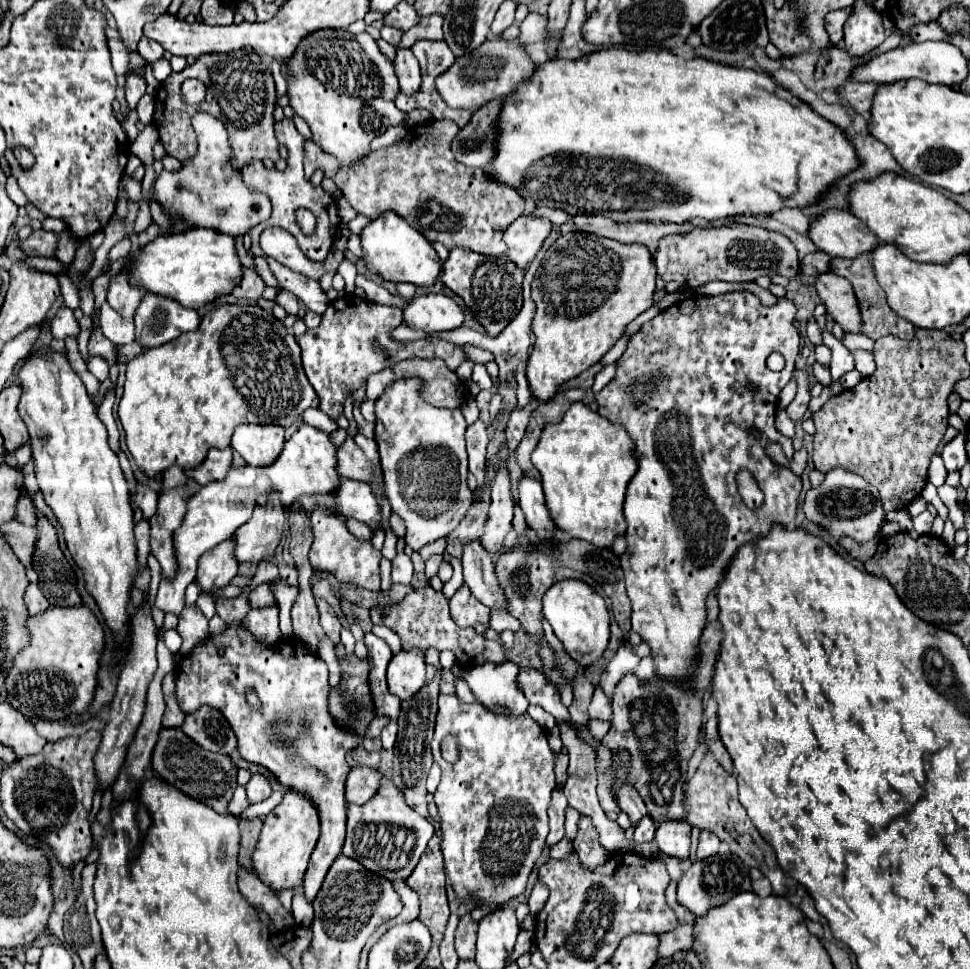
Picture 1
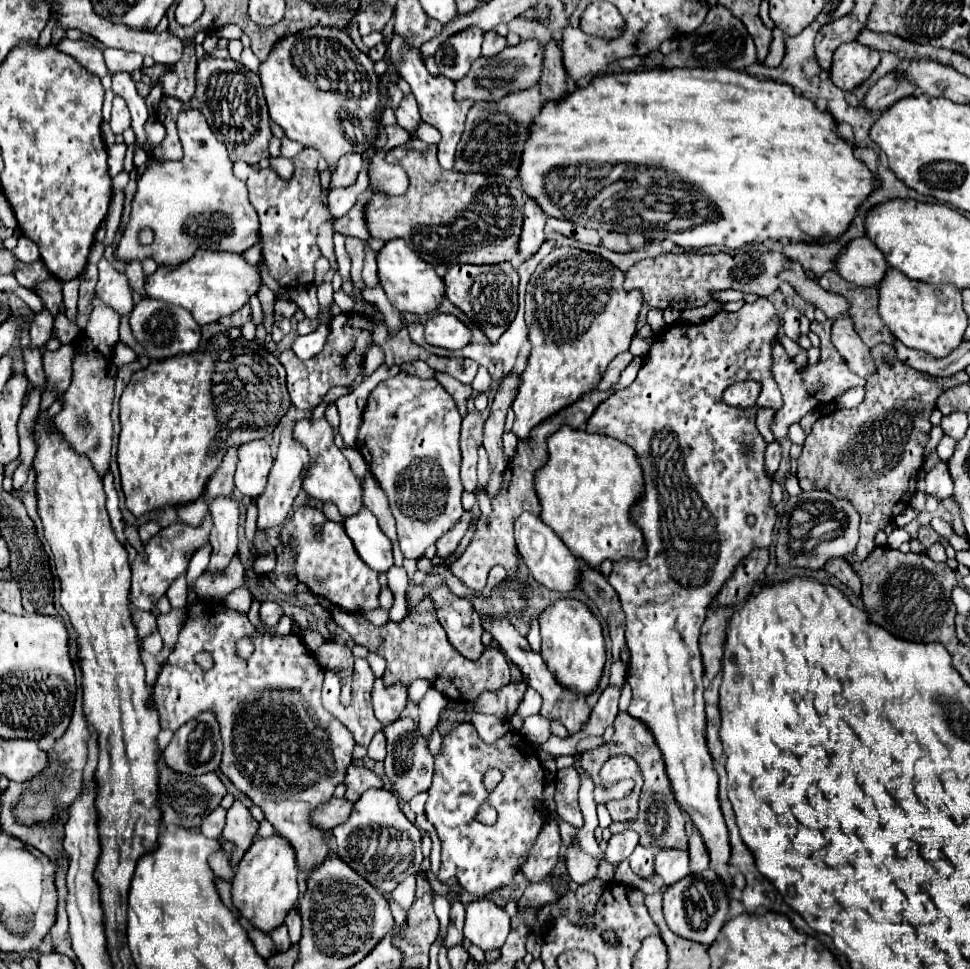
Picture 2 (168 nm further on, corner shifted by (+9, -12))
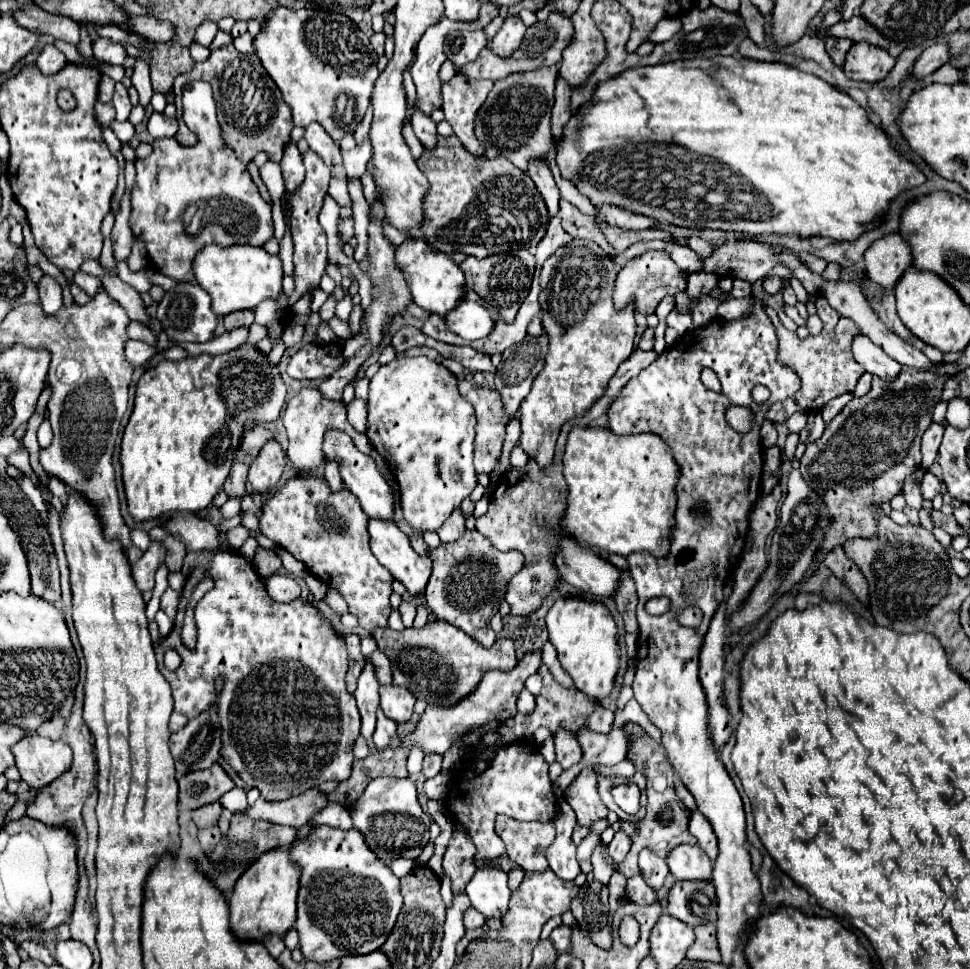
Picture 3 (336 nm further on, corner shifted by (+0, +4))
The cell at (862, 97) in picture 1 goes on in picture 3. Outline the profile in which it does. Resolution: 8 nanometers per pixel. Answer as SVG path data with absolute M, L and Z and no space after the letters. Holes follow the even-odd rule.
M934 44L924 50L920 60L916 62L916 78L932 76L940 66L944 66L950 60L950 46L948 44Z

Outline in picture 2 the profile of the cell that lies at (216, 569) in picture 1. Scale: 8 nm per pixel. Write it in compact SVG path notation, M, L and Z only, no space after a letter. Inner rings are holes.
M223 498L211 500L209 508L213 512L213 530L211 530L211 560L207 564L205 574L221 576L233 556L237 554L237 524L239 524L239 508L237 500Z

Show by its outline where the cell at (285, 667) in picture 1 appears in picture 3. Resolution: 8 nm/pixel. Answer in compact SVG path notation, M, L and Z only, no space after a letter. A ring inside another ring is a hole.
M218 552L210 560L208 570L214 578L214 588L204 594L194 608L198 628L196 648L188 650L180 642L180 628L188 598L194 586L204 578L204 568L196 568L188 574L174 628L166 640L156 646L158 670L172 686L174 710L192 720L216 704L216 712L222 722L222 758L238 772L246 786L258 788L266 800L288 800L288 796L298 796L300 792L328 780L344 782L352 770L352 746L360 736L360 714L354 696L348 694L344 686L348 660L342 634L302 598L288 604L274 602L266 592L264 578L240 552ZM168 648L174 648L182 656L182 664L174 672L164 666L164 652ZM216 676L224 676L224 690L220 694L214 690Z

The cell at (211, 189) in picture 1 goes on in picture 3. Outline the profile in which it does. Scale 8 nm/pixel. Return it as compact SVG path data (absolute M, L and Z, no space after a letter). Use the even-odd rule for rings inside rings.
M192 80L182 88L182 118L186 126L196 132L196 146L180 146L174 138L160 138L152 142L152 154L148 158L136 160L136 182L132 188L132 214L130 228L138 236L148 252L150 264L164 276L176 282L192 282L192 262L194 256L208 244L218 244L228 248L232 244L264 246L274 236L272 208L260 196L258 186L252 182L246 164L236 158L236 154L224 144L220 136L220 126L216 118L216 102L212 98L212 88L204 80Z

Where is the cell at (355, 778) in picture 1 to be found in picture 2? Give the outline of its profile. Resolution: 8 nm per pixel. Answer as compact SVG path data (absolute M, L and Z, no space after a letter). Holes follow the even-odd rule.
M333 796L327 804L315 808L315 812L311 814L311 820L319 828L323 828L323 830L329 832L337 824L343 824L351 816L351 810L353 810L353 802L351 800L347 800L345 796L343 798Z

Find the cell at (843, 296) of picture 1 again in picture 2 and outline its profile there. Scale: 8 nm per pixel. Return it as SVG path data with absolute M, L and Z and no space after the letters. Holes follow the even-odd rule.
M841 316L833 320L831 328L831 340L833 346L839 350L839 354L845 358L845 362L851 366L853 372L859 376L867 376L873 372L873 360L869 354L869 348L861 342L859 334L853 328L853 320L847 316Z

